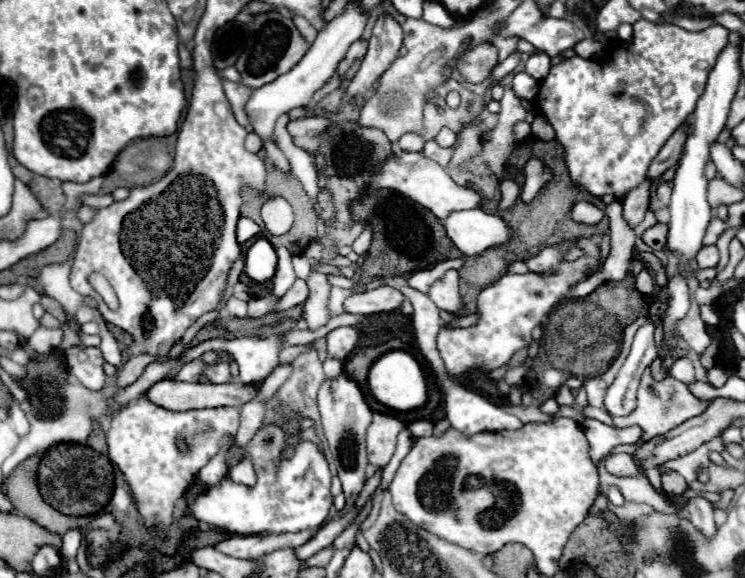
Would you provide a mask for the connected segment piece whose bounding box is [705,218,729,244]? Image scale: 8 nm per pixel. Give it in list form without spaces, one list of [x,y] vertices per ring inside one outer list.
[[[713,218],[711,220],[711,224],[709,224],[709,228],[707,228],[707,236],[705,236],[705,244],[715,244],[717,242],[717,238],[721,236],[721,232],[723,230],[727,230],[729,226],[725,224],[725,222],[721,222],[719,218]]]

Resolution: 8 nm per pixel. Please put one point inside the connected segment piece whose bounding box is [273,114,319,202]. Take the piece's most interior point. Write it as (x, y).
(301, 163)

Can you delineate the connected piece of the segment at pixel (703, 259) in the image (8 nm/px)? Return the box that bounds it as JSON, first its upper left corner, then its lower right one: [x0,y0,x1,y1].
[695,246,719,268]

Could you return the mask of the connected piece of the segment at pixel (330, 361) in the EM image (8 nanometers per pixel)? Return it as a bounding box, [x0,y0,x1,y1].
[323,358,343,378]

